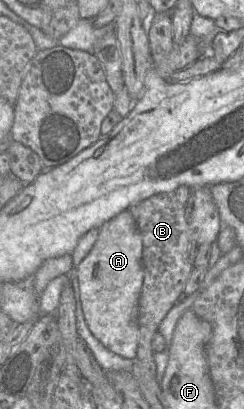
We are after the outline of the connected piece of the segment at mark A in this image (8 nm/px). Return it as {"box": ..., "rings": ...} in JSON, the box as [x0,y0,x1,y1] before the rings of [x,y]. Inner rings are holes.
{"box":[75,210,144,359],"rings":[[[125,210],[100,227],[90,253],[75,268],[88,329],[107,349],[127,359],[137,357],[138,307],[144,278],[142,249],[136,222]]]}

